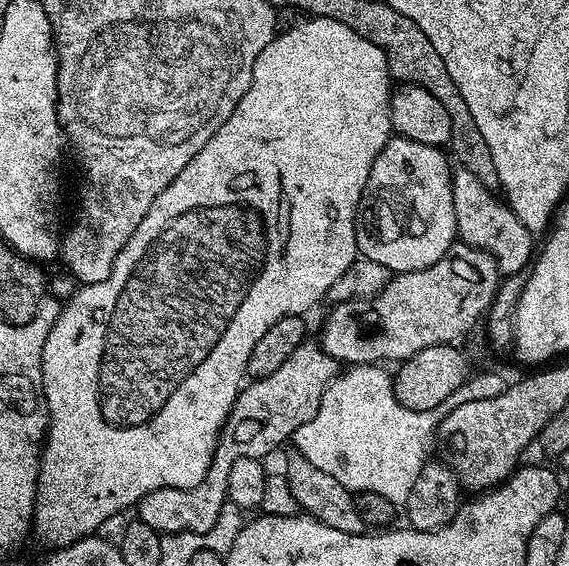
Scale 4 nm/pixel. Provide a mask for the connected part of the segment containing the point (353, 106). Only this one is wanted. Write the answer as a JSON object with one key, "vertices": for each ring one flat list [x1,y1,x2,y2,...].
{"vertices":[[309,16,301,21,305,22,291,27,290,30,282,29,273,37,271,44,267,44,267,48,263,48,263,52,259,52,259,56,255,60,251,84,247,88,247,92,243,92,243,100,239,100,239,104,235,104,235,112,231,112,231,116,227,116,227,120,221,125,219,132,215,132,215,136,211,136,211,140,207,140,207,144,203,144,203,148,199,148,199,152,195,152,195,156,191,156,191,164,187,164,187,168,183,168,183,172,179,172,179,176,175,176,175,180,171,180,171,184,167,188,163,188,163,192,159,192,155,204,151,204,151,208,147,208,147,216,143,216,143,224,139,224,139,228,135,228,135,236,131,236,131,240,127,240,127,244,123,244,123,248,111,268,111,276,107,276,107,280,103,280,99,284,82,285,81,291,69,303,66,301,62,305,61,314,55,320,55,324,43,344,43,356,41,357,43,380,41,383,45,393,45,403,49,409,49,429,37,467,37,495,33,505,31,530,34,535,37,533,49,545,49,548,64,548,73,542,78,542,80,538,96,535,100,531,97,529,108,518,115,517,120,510,125,510,128,506,129,509,136,507,141,498,151,492,163,488,190,490,203,482,207,476,207,468,213,459,217,442,221,439,221,429,225,426,225,421,229,419,231,408,246,381,245,369,247,368,247,360,251,360,251,348,255,348,255,344,259,344,263,332,267,332,267,328,271,328,271,324,275,324,275,320,283,320,288,314,304,315,306,313,304,310,311,309,320,298,324,299,328,295,331,284,335,284,335,280,339,280,339,276,343,276,343,272,347,272,347,268,351,268,353,261,359,257,357,233,355,232,357,205,361,199,363,188,367,184,371,164,375,164,375,156,379,156,379,152,389,143,391,137,389,124,391,75,389,65,380,48,371,44,371,40,363,40,363,36,359,36,359,32,351,32,351,28,347,28,347,24,339,24,339,20]]}

